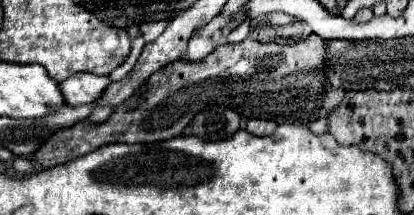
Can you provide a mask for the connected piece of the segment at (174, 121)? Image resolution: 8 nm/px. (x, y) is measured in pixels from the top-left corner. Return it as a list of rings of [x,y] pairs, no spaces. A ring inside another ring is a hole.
[[[309,35],[307,39],[295,43],[295,45],[277,45],[277,43],[259,43],[245,39],[241,43],[227,43],[219,45],[211,55],[207,55],[201,61],[175,61],[169,63],[167,67],[161,67],[155,71],[155,75],[149,77],[147,81],[147,93],[139,103],[127,109],[125,103],[113,109],[113,115],[105,123],[91,123],[89,119],[75,123],[73,127],[59,129],[41,149],[35,153],[35,159],[45,167],[57,167],[61,163],[67,163],[71,159],[77,159],[85,153],[95,151],[97,147],[105,143],[155,143],[155,141],[167,141],[173,137],[179,137],[183,129],[191,123],[191,119],[209,107],[211,103],[219,103],[225,107],[235,109],[241,117],[261,117],[261,119],[273,119],[277,123],[311,123],[319,117],[327,117],[341,101],[345,91],[343,89],[333,89],[331,83],[327,83],[325,77],[325,53],[327,53],[327,41],[319,39],[317,35]],[[317,77],[317,87],[311,89],[309,79]]]

